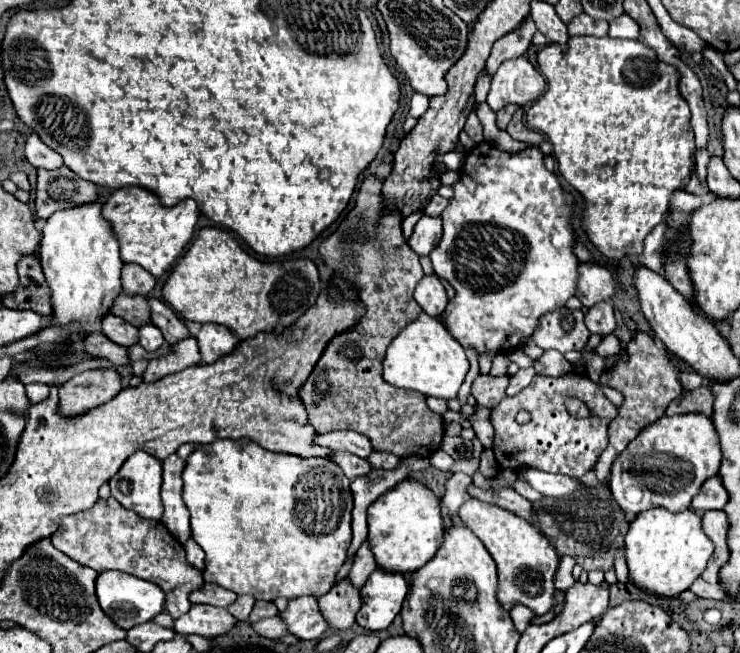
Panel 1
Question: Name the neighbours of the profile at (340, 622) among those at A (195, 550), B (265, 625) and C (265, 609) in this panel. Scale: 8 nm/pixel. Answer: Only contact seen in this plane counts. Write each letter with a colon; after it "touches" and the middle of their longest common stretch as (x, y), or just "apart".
A: apart
B: apart
C: apart

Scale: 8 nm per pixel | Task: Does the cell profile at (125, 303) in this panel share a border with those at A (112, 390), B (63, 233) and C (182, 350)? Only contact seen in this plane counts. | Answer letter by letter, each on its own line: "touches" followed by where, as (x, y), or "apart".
A: apart
B: touches (113, 301)
C: apart

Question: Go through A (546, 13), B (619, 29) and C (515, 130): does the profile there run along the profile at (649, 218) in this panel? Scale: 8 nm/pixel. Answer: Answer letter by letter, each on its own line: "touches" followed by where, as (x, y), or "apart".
A: touches (557, 44)
B: touches (622, 38)
C: touches (532, 128)

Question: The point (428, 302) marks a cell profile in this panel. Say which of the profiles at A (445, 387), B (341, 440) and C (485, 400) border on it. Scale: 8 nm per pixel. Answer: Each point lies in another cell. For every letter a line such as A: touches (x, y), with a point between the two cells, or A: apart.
A: touches (429, 314)
B: apart
C: apart

